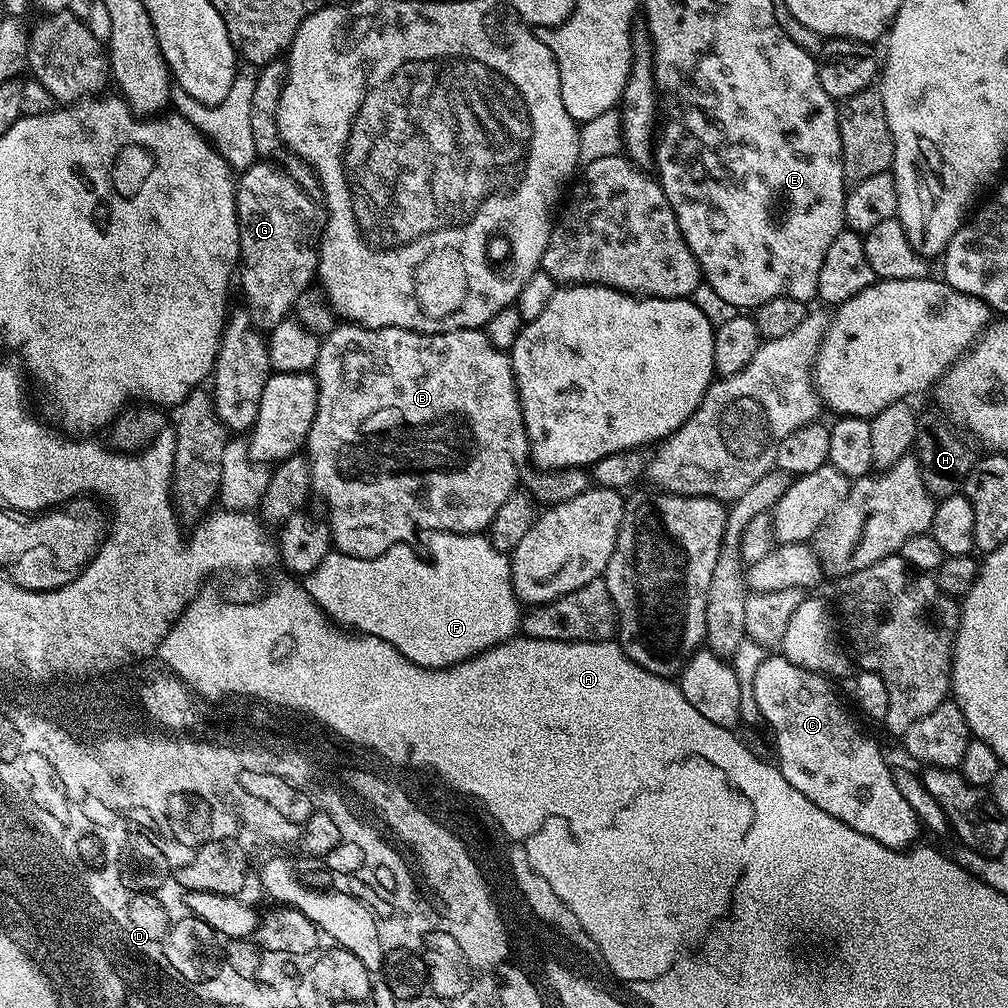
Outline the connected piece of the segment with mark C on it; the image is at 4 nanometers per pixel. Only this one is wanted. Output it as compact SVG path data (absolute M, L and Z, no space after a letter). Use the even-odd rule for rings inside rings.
M782 654L765 655L762 666L758 666L752 687L754 702L758 702L761 721L765 725L768 723L776 735L774 756L777 756L775 759L780 773L786 782L790 782L790 786L794 786L794 790L798 790L798 794L806 794L814 806L826 810L826 814L838 818L838 822L858 830L858 834L866 834L866 838L874 838L874 842L882 842L882 846L907 850L917 843L916 835L922 832L919 815L910 802L902 798L893 769L888 769L879 746L852 721L851 714L840 705L832 684L829 677L802 666L794 666Z

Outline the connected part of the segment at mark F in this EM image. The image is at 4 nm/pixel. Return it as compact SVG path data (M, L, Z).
M433 532L431 533L430 540L432 540L432 564L428 560L423 560L412 549L413 545L411 543L390 546L390 550L386 550L374 558L358 558L339 550L332 550L328 553L328 556L322 559L322 562L318 563L317 568L312 573L303 577L303 588L317 606L323 608L325 613L337 625L343 626L348 630L355 630L357 633L365 636L377 636L386 642L390 642L402 655L415 660L416 664L423 668L449 668L452 664L460 664L463 660L469 660L471 656L478 655L479 652L485 652L488 648L493 648L495 644L500 644L503 640L513 639L522 628L522 605L514 594L512 562L509 553L499 552L487 535L484 534Z

